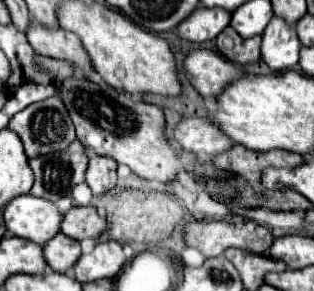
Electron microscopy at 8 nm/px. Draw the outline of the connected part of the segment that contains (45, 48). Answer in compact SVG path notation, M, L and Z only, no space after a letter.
M30 21L26 37L38 55L52 59L68 59L76 67L86 67L86 75L90 77L92 67L88 65L88 53L84 53L84 47L74 33L64 31L60 27L48 29L38 21Z

